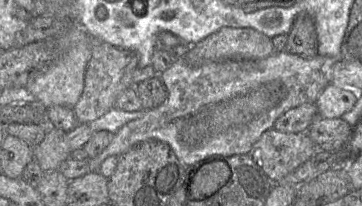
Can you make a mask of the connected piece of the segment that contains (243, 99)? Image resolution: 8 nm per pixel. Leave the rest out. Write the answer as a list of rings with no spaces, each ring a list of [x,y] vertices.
[[[285,50],[257,60],[221,60],[200,67],[188,66],[184,59],[174,63],[159,77],[166,88],[166,99],[157,108],[147,110],[141,118],[123,125],[109,145],[96,157],[89,158],[92,171],[97,171],[109,156],[121,156],[134,146],[148,140],[168,144],[184,167],[195,165],[213,155],[232,156],[249,154],[252,146],[275,121],[292,108],[306,103],[315,104],[323,89],[331,83],[337,59],[318,56],[303,58]]]

